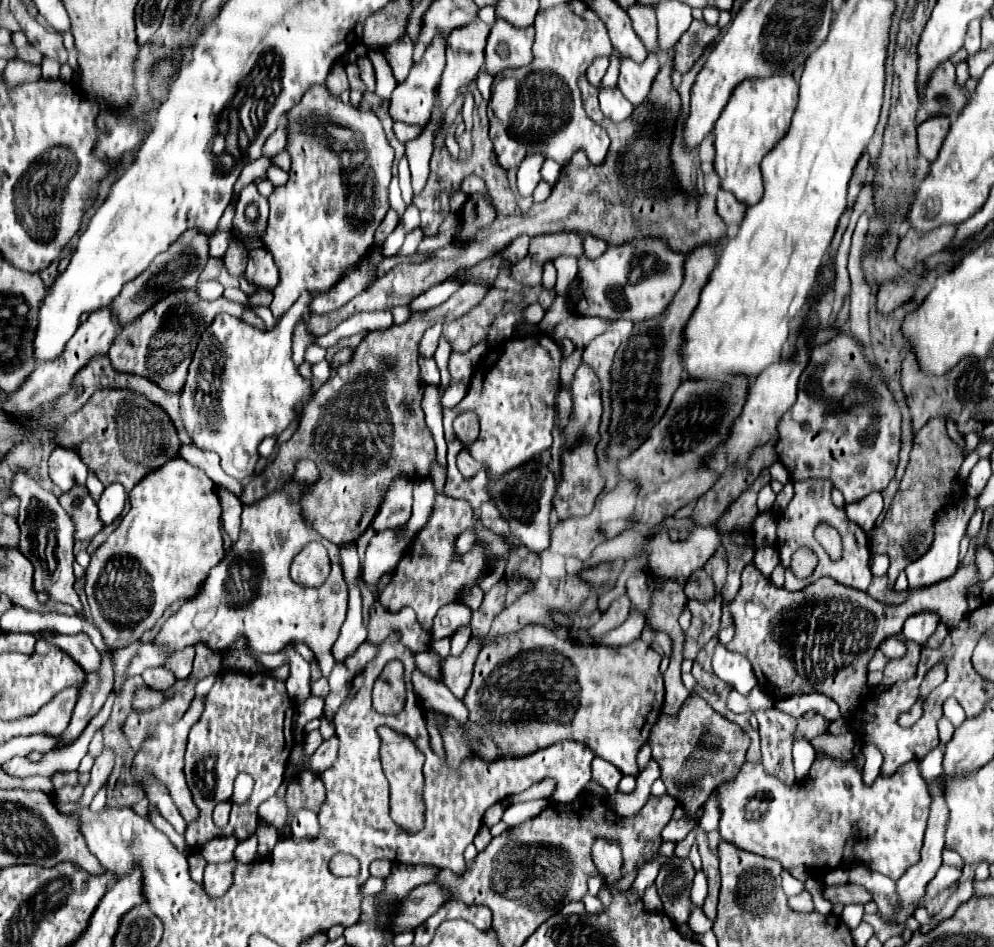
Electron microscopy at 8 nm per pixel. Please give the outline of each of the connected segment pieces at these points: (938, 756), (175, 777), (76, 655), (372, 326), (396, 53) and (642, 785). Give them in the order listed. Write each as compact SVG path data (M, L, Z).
M937 746L921 762L921 774L923 774L923 778L925 778L927 784L937 784L933 780L937 780L939 774L941 774L941 760L943 760L943 750Z
M203 698L195 700L189 708L189 712L185 712L185 716L175 722L175 724L159 724L155 726L155 732L153 736L141 746L141 750L135 754L135 760L133 760L133 766L131 766L131 774L137 778L139 782L139 788L143 788L143 780L149 780L149 778L155 778L159 780L171 794L177 810L181 812L181 816L185 818L187 824L195 822L199 818L199 810L195 806L195 802L191 800L191 792L185 784L185 774L183 774L183 754L185 754L185 744L187 744L187 734L189 734L189 728L199 720L203 712Z
M48 631L34 632L36 640L49 640L51 644L63 648L75 662L81 664L81 668L85 672L91 672L91 670L99 670L99 664L101 664L101 654L99 650L93 646L91 638L85 634L85 632L79 632L75 635L60 635L50 634Z
M381 310L381 312L361 312L361 314L353 314L351 318L343 320L337 328L333 328L331 332L323 334L317 338L317 344L329 348L333 344L337 344L341 338L345 336L353 336L357 332L363 330L385 330L393 324L393 316L389 310Z
M405 34L397 42L393 42L391 46L383 48L381 52L385 54L387 62L391 64L397 82L403 82L407 78L407 72L413 66L413 42L411 42L411 38Z
M651 760L637 777L636 789L631 794L622 794L616 792L608 795L607 805L617 812L620 816L631 817L645 805L650 794L653 782L661 777L659 765L655 760Z

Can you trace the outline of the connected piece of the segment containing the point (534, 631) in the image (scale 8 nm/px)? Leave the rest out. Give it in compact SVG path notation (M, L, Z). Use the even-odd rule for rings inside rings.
M527 626L517 634L499 636L481 648L475 660L471 686L463 698L469 718L461 728L471 752L487 764L497 756L529 756L531 752L547 748L559 740L579 740L591 748L595 756L615 764L623 774L637 776L637 752L649 740L649 732L655 726L655 720L659 720L665 702L665 684L659 664L661 656L645 646L643 640L635 640L615 652L603 644L559 638L543 626Z

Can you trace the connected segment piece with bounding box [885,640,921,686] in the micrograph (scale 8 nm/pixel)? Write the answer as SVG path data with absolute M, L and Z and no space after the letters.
M903 640L903 644L907 644L905 656L889 658L889 662L885 666L885 686L889 686L891 682L895 684L897 680L909 680L915 676L921 648L919 648L919 644L911 644L911 640Z

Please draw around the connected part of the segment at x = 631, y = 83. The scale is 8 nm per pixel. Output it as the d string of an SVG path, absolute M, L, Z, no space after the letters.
M649 54L641 64L623 58L621 60L621 74L619 74L619 90L623 92L623 96L633 102L633 106L643 104L643 100L647 100L651 84L659 72L661 64L657 60L655 54Z

